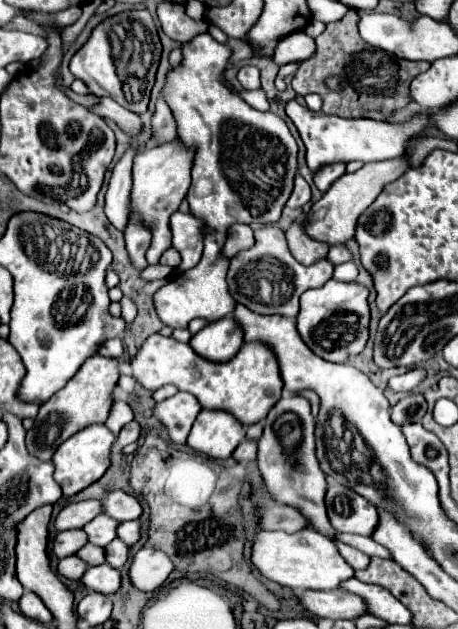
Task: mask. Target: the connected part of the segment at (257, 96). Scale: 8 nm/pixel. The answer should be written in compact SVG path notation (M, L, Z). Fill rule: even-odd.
M229 82L227 85L240 97L244 97L244 101L248 101L254 109L258 111L268 111L268 107L270 107L270 101L266 99L266 95L264 95L264 91L238 91L235 87L233 87Z

